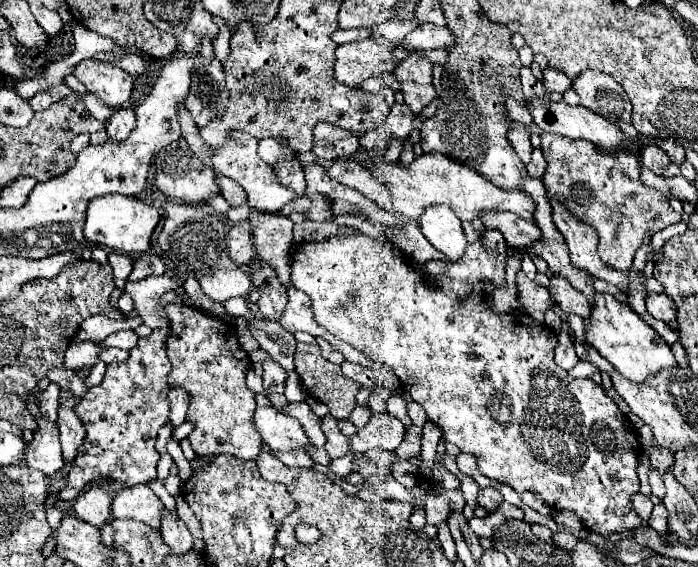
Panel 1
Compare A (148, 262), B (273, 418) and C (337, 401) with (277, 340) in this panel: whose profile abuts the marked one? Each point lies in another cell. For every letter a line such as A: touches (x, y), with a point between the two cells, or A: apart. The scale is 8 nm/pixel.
A: apart
B: apart
C: touches (293, 357)

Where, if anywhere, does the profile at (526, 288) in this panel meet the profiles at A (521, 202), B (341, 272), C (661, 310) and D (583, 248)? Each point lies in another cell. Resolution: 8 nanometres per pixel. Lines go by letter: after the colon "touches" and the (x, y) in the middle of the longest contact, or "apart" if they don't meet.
A: apart
B: touches (525, 311)
C: apart
D: apart

